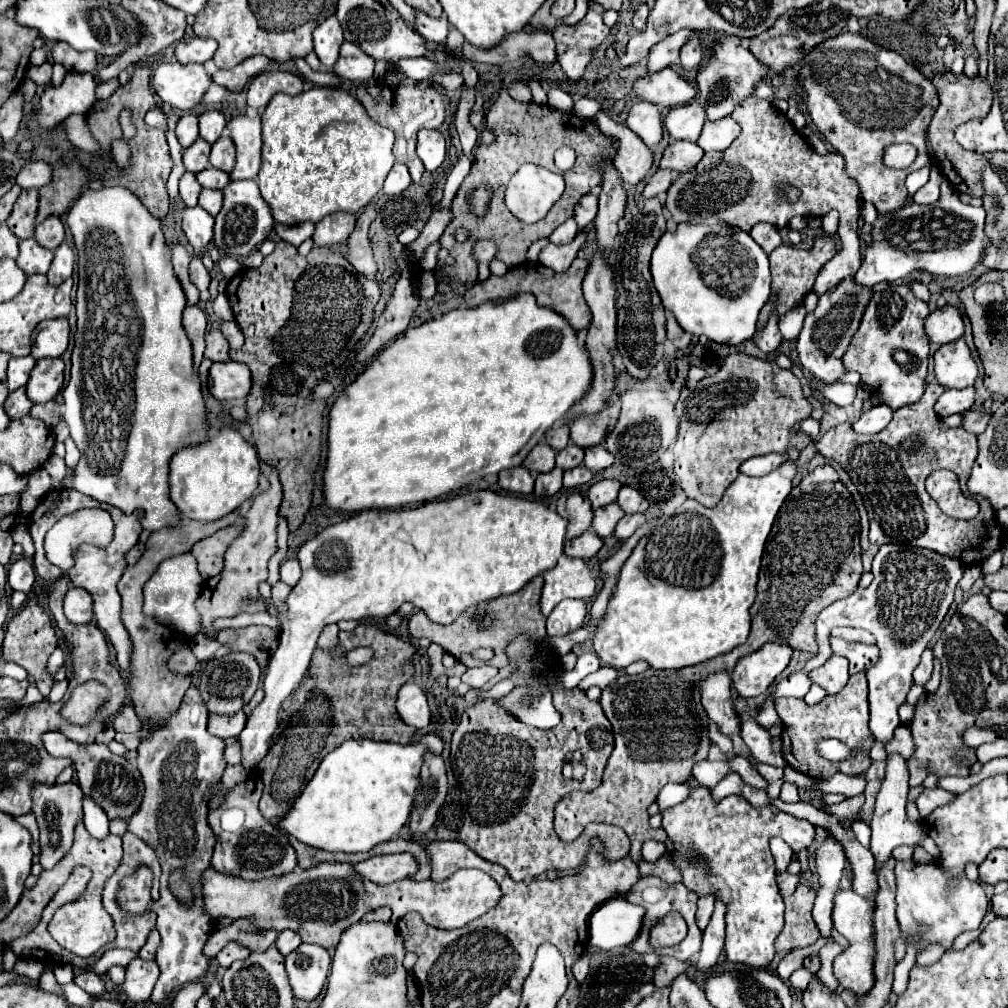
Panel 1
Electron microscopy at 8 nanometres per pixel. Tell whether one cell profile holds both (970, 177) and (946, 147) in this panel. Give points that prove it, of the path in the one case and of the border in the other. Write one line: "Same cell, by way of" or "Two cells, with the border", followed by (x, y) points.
Same cell, by way of (958, 162)

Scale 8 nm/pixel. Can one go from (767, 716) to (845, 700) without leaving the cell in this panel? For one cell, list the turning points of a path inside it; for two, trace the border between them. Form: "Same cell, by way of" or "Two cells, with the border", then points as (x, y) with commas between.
Two cells, with the border (781, 721), (780, 716), (777, 712), (775, 700), (777, 698), (787, 696), (803, 697)

